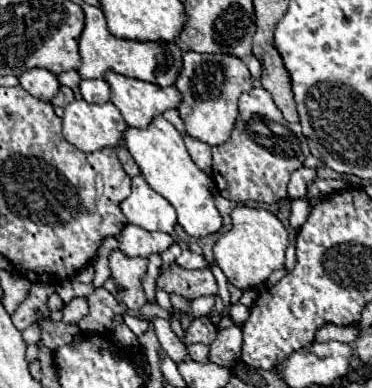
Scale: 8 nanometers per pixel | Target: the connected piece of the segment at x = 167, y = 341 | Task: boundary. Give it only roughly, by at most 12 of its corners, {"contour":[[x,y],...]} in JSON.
{"contour":[[154,319],[160,347],[174,363],[190,361],[166,319]]}

